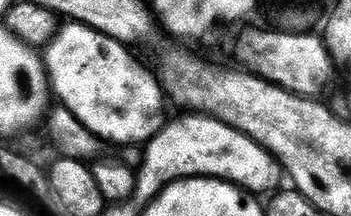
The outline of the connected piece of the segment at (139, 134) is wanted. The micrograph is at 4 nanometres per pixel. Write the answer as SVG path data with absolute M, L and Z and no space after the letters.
M84 24L65 25L42 56L55 99L57 96L59 103L101 141L143 146L153 140L166 123L166 97L157 73L143 68L132 57L133 49L129 45L119 44Z

